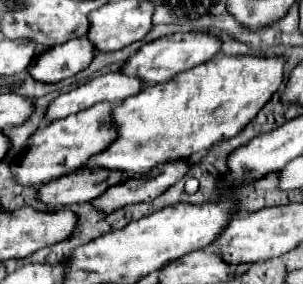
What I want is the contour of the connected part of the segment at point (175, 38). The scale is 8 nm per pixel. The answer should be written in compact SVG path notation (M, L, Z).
M172 33L166 37L160 37L156 41L150 41L146 45L142 45L126 63L126 67L122 69L122 73L126 75L136 75L140 79L146 81L146 85L154 85L154 83L164 83L170 81L172 77L176 77L182 71L192 69L194 65L200 65L204 61L214 59L220 53L222 41L212 35L212 33Z

